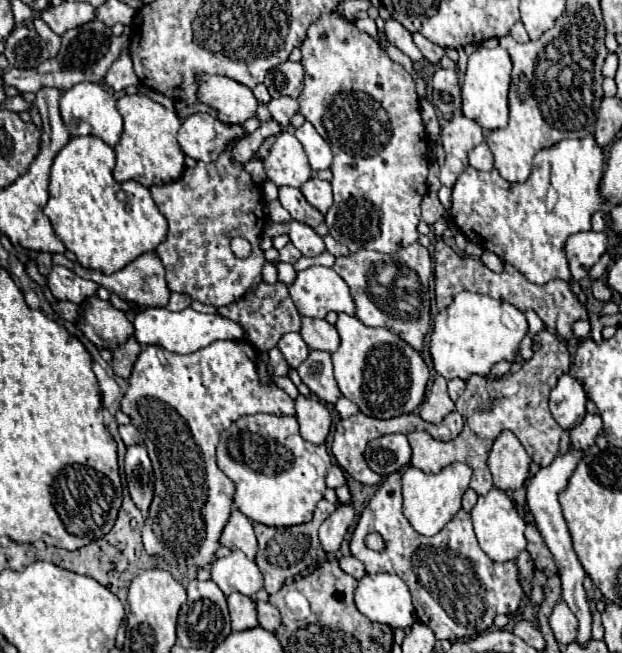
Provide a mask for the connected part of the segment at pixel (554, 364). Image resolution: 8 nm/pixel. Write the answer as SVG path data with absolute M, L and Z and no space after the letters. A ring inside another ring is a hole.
M544 329L544 331L536 333L534 337L544 337L544 345L540 345L540 349L534 351L530 361L520 363L520 365L528 365L528 367L520 367L516 373L512 373L504 379L472 375L466 381L466 391L458 397L458 405L466 407L464 431L456 439L452 439L448 443L436 441L426 431L414 431L408 435L408 441L412 447L412 461L410 461L412 467L422 469L424 473L438 473L440 469L448 467L450 463L456 463L456 461L466 463L474 471L470 487L478 495L486 495L492 489L492 475L488 473L486 459L492 449L494 439L504 429L510 429L520 439L520 443L524 445L524 449L532 457L532 461L536 461L540 467L548 467L554 461L554 457L558 455L558 443L560 443L564 429L550 415L548 395L550 395L550 389L554 387L554 383L560 379L560 375L568 373L570 353L568 353L566 341L558 339L558 335L554 331Z

